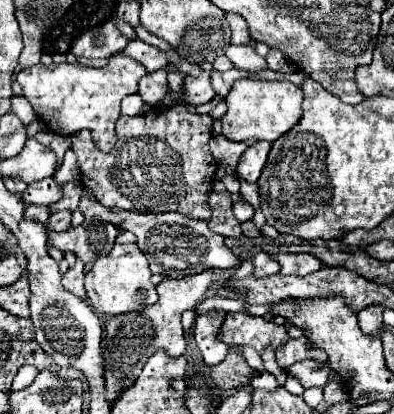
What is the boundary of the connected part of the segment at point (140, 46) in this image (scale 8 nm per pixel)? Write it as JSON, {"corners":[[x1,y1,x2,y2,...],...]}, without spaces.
{"corners":[[134,39,134,41,128,41,128,45,122,49,124,55,140,61,146,71,158,71,158,69,164,69,168,67,168,59,166,55,158,49,158,47,152,47,140,39]]}

